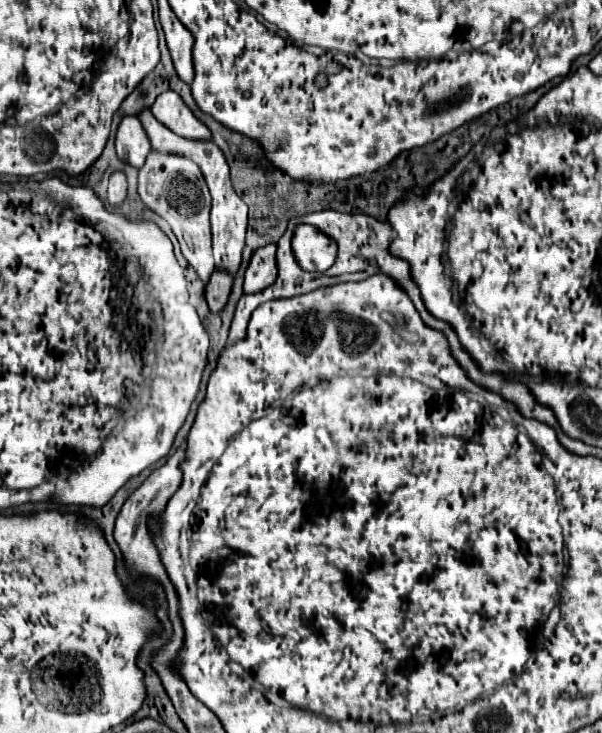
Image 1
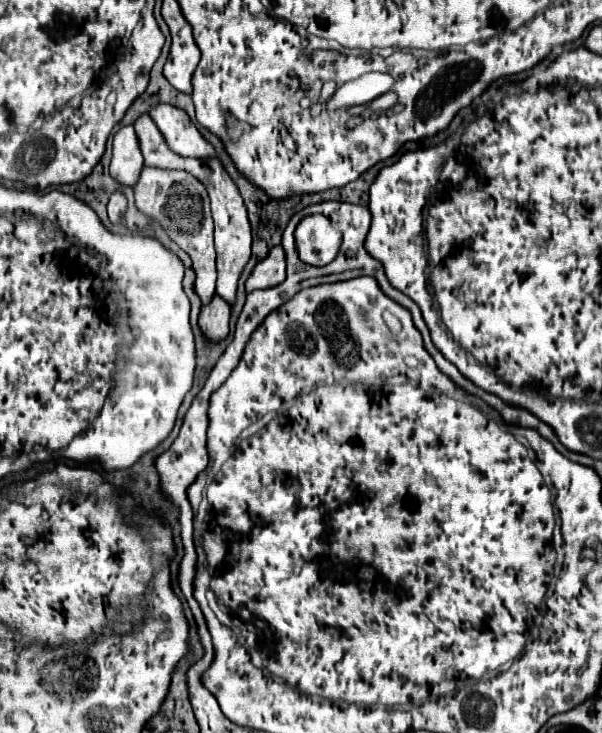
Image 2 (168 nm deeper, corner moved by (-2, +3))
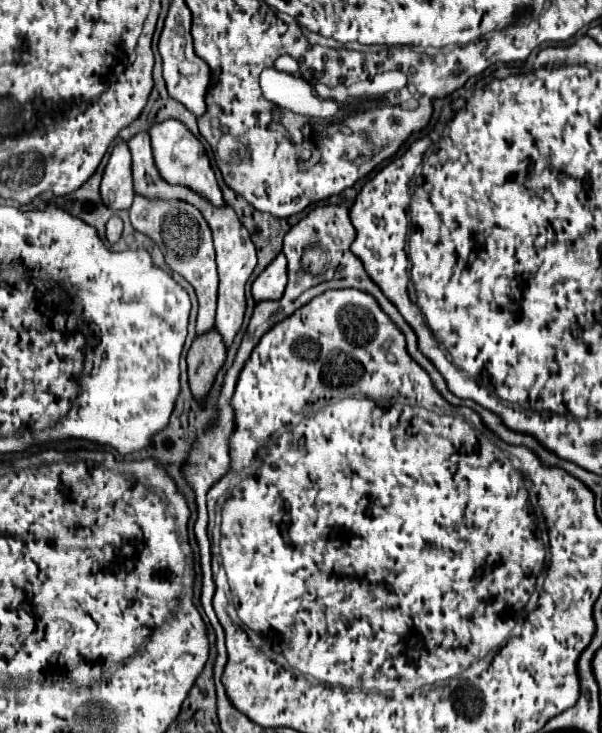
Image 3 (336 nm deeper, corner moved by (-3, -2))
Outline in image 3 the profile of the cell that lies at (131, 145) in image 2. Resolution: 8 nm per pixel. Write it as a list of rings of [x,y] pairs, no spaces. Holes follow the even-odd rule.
[[[119,143],[113,147],[101,179],[99,193],[103,203],[113,211],[131,207],[135,191],[133,191],[133,177],[131,177],[131,153],[127,143]]]

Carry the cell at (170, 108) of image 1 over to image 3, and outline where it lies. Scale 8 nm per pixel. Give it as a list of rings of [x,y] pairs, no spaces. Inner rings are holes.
[[[175,119],[163,121],[163,123],[157,123],[149,129],[149,137],[151,137],[153,159],[155,159],[161,179],[165,179],[171,185],[185,185],[185,187],[197,191],[197,195],[209,199],[209,203],[213,203],[215,207],[225,205],[221,189],[215,179],[215,173],[209,165],[209,157],[201,145],[201,141],[193,133],[189,133],[189,129],[185,129],[185,125],[181,125]]]

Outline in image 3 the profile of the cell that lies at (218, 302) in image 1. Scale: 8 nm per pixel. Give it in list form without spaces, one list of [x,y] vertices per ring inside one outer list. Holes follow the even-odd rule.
[[[215,329],[193,341],[187,355],[187,365],[189,365],[189,387],[195,401],[199,403],[205,401],[223,363],[225,363],[225,345],[221,335],[215,333]]]

